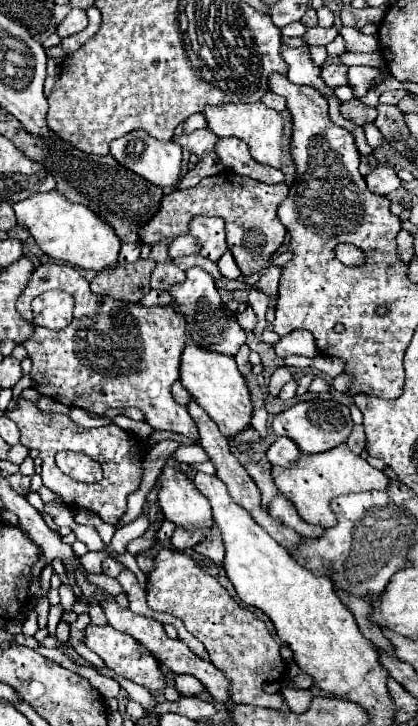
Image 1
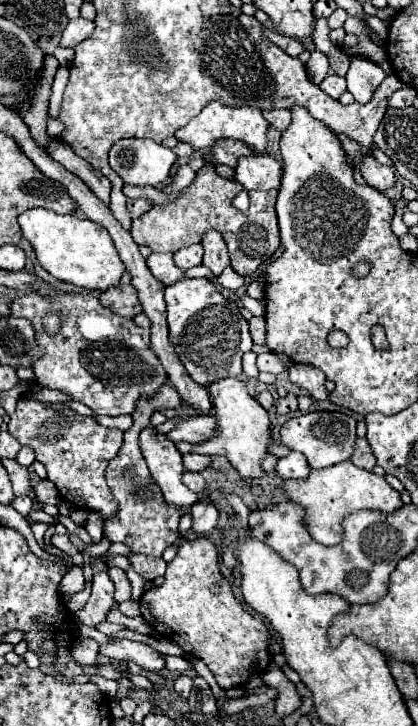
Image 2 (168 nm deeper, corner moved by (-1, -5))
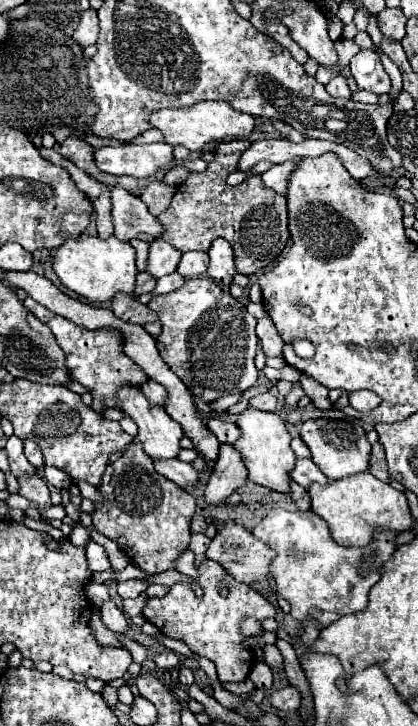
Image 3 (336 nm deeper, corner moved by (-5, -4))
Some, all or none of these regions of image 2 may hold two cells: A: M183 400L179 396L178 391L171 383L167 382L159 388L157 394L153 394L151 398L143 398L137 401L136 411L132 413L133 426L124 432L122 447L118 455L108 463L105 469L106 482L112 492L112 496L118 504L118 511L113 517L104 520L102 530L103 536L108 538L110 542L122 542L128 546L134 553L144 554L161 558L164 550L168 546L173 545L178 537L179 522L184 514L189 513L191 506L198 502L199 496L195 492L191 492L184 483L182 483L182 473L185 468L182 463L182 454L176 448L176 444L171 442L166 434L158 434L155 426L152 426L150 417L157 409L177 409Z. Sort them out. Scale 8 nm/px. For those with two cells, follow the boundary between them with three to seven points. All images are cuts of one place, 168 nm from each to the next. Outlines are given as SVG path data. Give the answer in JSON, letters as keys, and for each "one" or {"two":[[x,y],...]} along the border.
{"A":{"two":[[149,424],[138,434],[138,445],[150,476],[165,501],[189,508]]}}

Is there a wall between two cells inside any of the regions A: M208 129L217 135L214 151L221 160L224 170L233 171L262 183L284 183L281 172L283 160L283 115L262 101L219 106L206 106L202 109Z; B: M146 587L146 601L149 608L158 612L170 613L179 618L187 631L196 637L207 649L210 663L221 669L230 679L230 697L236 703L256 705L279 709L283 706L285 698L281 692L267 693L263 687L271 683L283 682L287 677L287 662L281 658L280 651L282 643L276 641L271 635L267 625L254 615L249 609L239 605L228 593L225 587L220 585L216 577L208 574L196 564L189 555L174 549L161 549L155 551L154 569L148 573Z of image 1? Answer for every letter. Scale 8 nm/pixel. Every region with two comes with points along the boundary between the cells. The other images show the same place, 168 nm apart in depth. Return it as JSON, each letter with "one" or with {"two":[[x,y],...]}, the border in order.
{"A":{"two":[[218,138],[240,138],[248,146],[250,155],[255,160],[280,170]]},"B":"one"}

